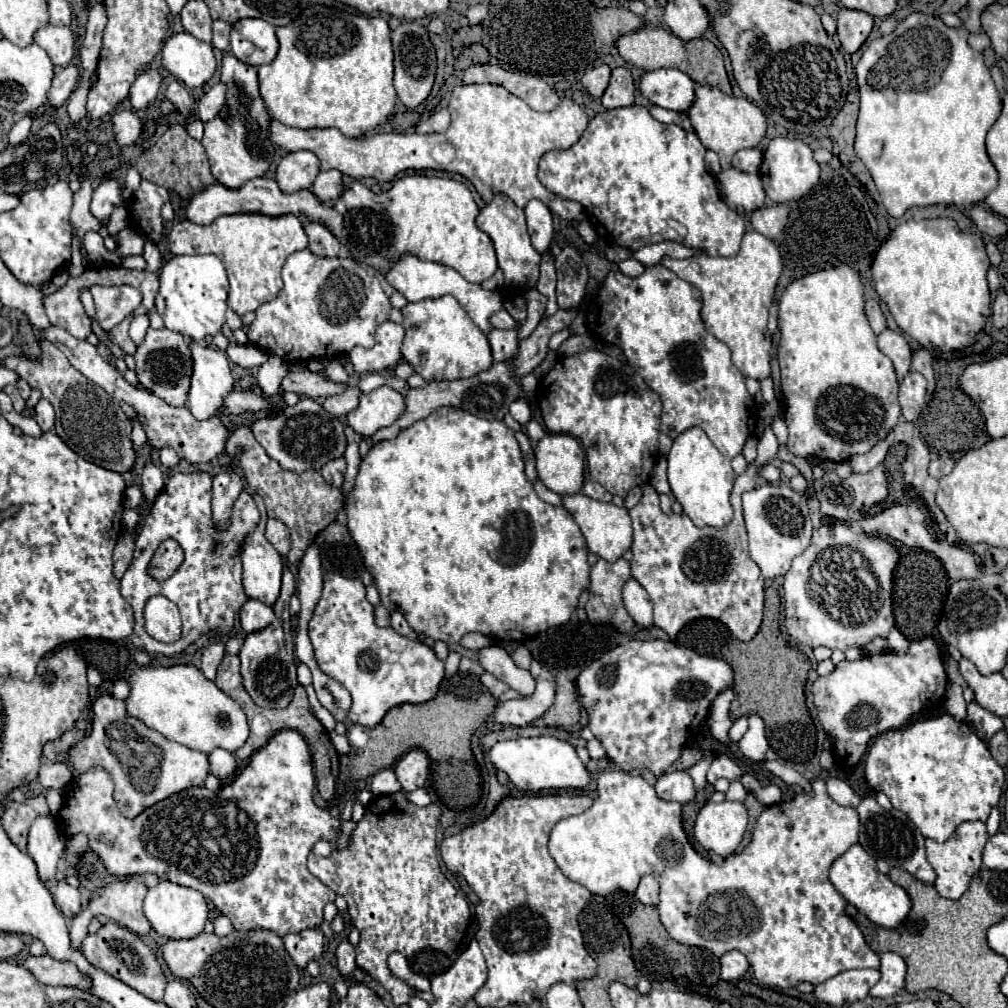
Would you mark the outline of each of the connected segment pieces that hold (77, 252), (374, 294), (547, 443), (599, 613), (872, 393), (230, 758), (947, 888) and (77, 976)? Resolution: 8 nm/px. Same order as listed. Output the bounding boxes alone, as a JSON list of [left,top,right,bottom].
[[69,230,85,276],[249,250,391,362],[535,434,585,494],[585,558,635,632],[779,266,899,462],[209,748,237,780],[925,822,989,900],[25,956,91,990]]

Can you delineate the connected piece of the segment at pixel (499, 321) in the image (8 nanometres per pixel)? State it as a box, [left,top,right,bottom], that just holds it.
[491,310,519,330]

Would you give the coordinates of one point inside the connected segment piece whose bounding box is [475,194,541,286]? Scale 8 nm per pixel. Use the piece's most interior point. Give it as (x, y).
(501, 220)

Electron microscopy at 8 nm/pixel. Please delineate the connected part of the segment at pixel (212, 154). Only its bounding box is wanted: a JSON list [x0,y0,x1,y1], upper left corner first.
[201,52,275,188]

